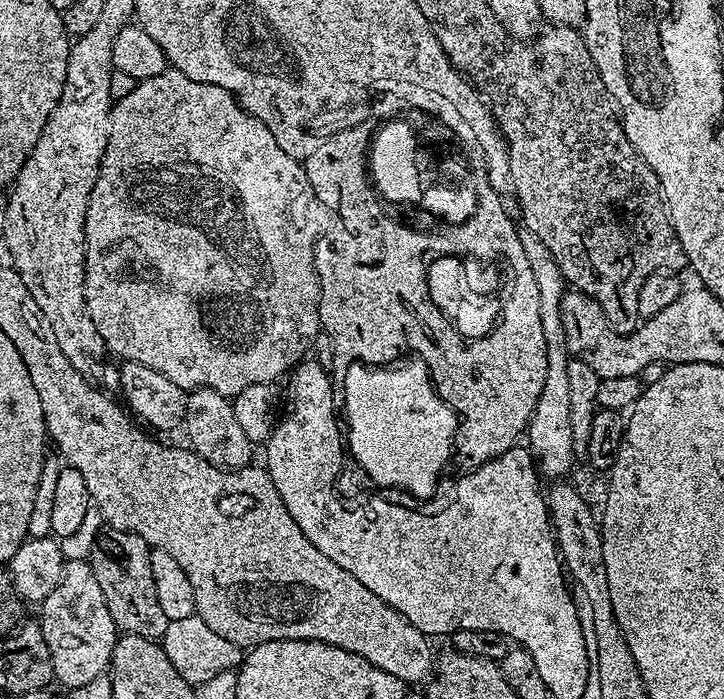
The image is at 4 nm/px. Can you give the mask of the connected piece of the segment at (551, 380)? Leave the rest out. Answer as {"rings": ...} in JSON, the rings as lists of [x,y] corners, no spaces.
{"rings":[[[520,228],[522,246],[526,246],[526,258],[530,261],[530,268],[534,270],[534,282],[538,282],[538,298],[542,306],[542,332],[548,343],[548,374],[542,388],[542,394],[538,400],[538,406],[534,410],[532,420],[528,423],[526,444],[536,461],[537,469],[541,477],[556,482],[572,468],[576,460],[578,449],[574,442],[574,430],[570,424],[570,374],[568,362],[570,353],[566,344],[566,334],[562,326],[562,298],[566,291],[566,281],[558,262],[542,246],[542,238],[534,234],[529,228]]]}

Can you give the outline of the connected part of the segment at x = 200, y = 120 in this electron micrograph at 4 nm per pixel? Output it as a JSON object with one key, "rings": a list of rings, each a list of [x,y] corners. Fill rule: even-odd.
{"rings":[[[169,67],[158,78],[146,78],[139,81],[124,97],[115,101],[112,109],[112,121],[110,122],[110,138],[106,146],[106,154],[102,158],[102,166],[98,174],[98,182],[94,184],[90,198],[90,206],[86,218],[86,230],[84,231],[84,285],[86,286],[86,300],[90,310],[90,318],[94,318],[94,326],[98,326],[98,334],[102,334],[105,349],[116,356],[120,356],[121,361],[133,360],[142,366],[150,366],[150,370],[158,370],[158,374],[166,374],[170,382],[178,382],[185,390],[198,388],[209,388],[210,390],[220,391],[222,395],[232,400],[235,417],[238,418],[242,425],[246,437],[252,440],[253,445],[260,446],[272,437],[272,431],[278,423],[278,413],[282,408],[282,392],[275,388],[274,385],[268,384],[271,380],[287,377],[292,369],[309,355],[308,347],[316,340],[316,335],[321,335],[320,327],[320,282],[316,279],[316,249],[313,247],[317,239],[316,231],[323,226],[324,220],[320,217],[322,213],[321,205],[318,203],[314,194],[314,186],[310,186],[310,178],[306,178],[306,170],[303,163],[288,153],[289,149],[274,138],[274,134],[258,118],[251,116],[240,104],[236,97],[231,96],[222,86],[210,86],[206,82],[194,82],[194,78],[186,78],[177,68]]]}

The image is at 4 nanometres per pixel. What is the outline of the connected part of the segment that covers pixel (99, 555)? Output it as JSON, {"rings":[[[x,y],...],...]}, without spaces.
{"rings":[[[105,527],[93,544],[90,563],[98,578],[98,586],[102,586],[102,594],[106,594],[106,606],[117,629],[125,636],[160,642],[166,634],[168,619],[158,602],[151,557],[152,548],[138,534]]]}

